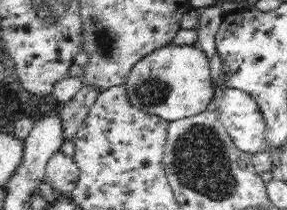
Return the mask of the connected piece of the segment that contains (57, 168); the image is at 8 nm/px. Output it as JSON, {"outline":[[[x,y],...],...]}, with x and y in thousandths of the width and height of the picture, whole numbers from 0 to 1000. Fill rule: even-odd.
{"outline":[[[192,729],[164,776],[160,862],[195,910],[247,919],[275,862],[275,829],[279,810],[258,757],[220,729]]]}

